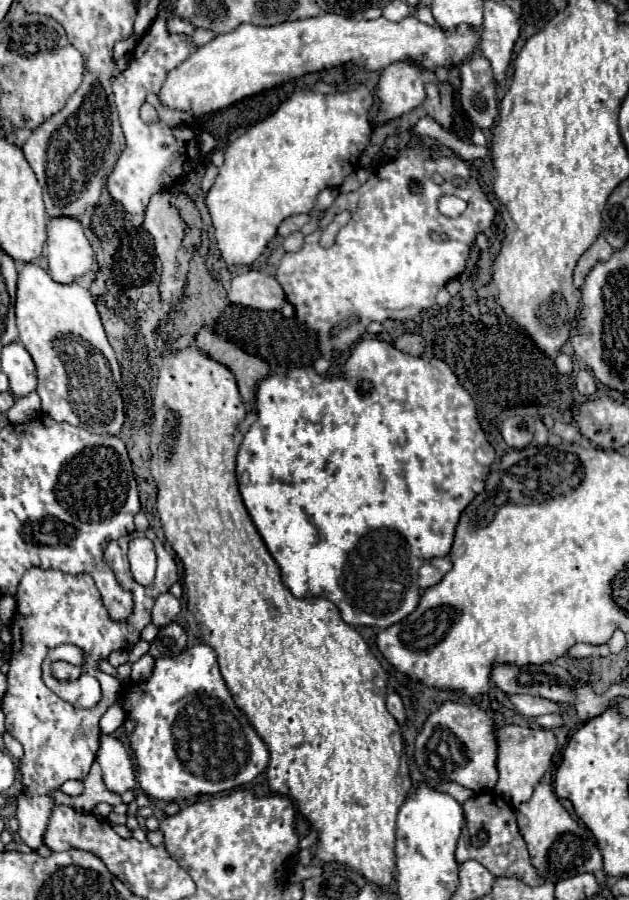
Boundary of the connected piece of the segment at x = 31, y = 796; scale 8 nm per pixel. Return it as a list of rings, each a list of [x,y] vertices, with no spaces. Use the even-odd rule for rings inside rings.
[[[152,528],[142,532],[132,532],[110,542],[104,548],[104,562],[114,570],[116,580],[122,588],[130,590],[134,596],[134,614],[122,626],[114,626],[108,618],[106,608],[102,606],[100,594],[94,586],[92,576],[88,574],[66,574],[60,570],[44,570],[30,568],[16,590],[16,612],[10,622],[12,634],[12,658],[8,668],[8,690],[2,698],[2,710],[6,714],[6,730],[22,744],[24,756],[20,758],[20,774],[22,774],[22,792],[18,796],[18,834],[24,844],[32,850],[42,846],[44,828],[52,816],[52,808],[56,808],[50,792],[60,790],[66,780],[84,780],[88,776],[90,766],[96,760],[96,752],[100,748],[100,718],[104,712],[116,704],[120,698],[120,682],[110,674],[100,670],[100,662],[106,660],[114,650],[130,652],[132,646],[140,640],[140,632],[146,624],[150,624],[150,610],[154,606],[154,596],[168,592],[172,584],[180,580],[178,566],[174,556],[164,548],[164,544],[156,538]],[[146,536],[154,542],[158,568],[156,580],[150,588],[142,588],[130,572],[128,564],[128,542]],[[60,644],[74,644],[86,650],[86,672],[90,672],[102,686],[102,700],[94,708],[74,708],[72,704],[58,698],[52,690],[42,682],[42,660],[46,658],[50,648]]]

